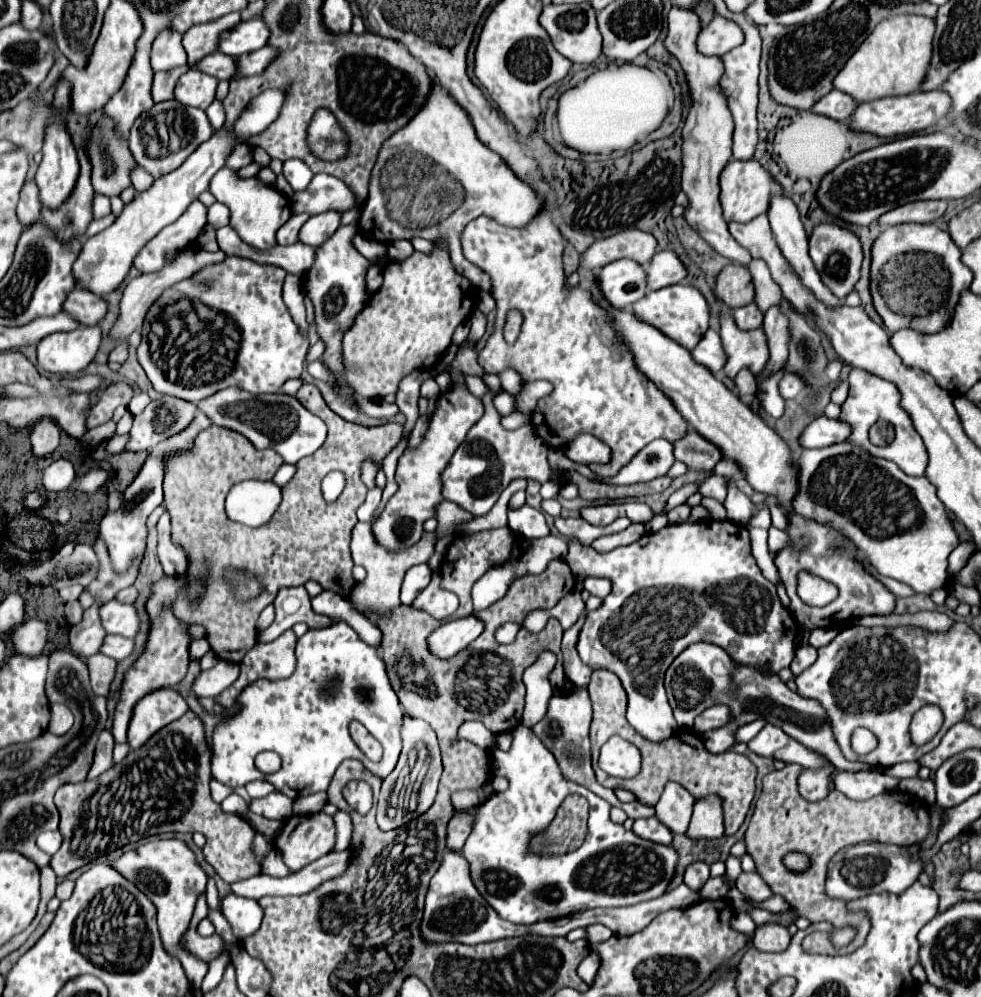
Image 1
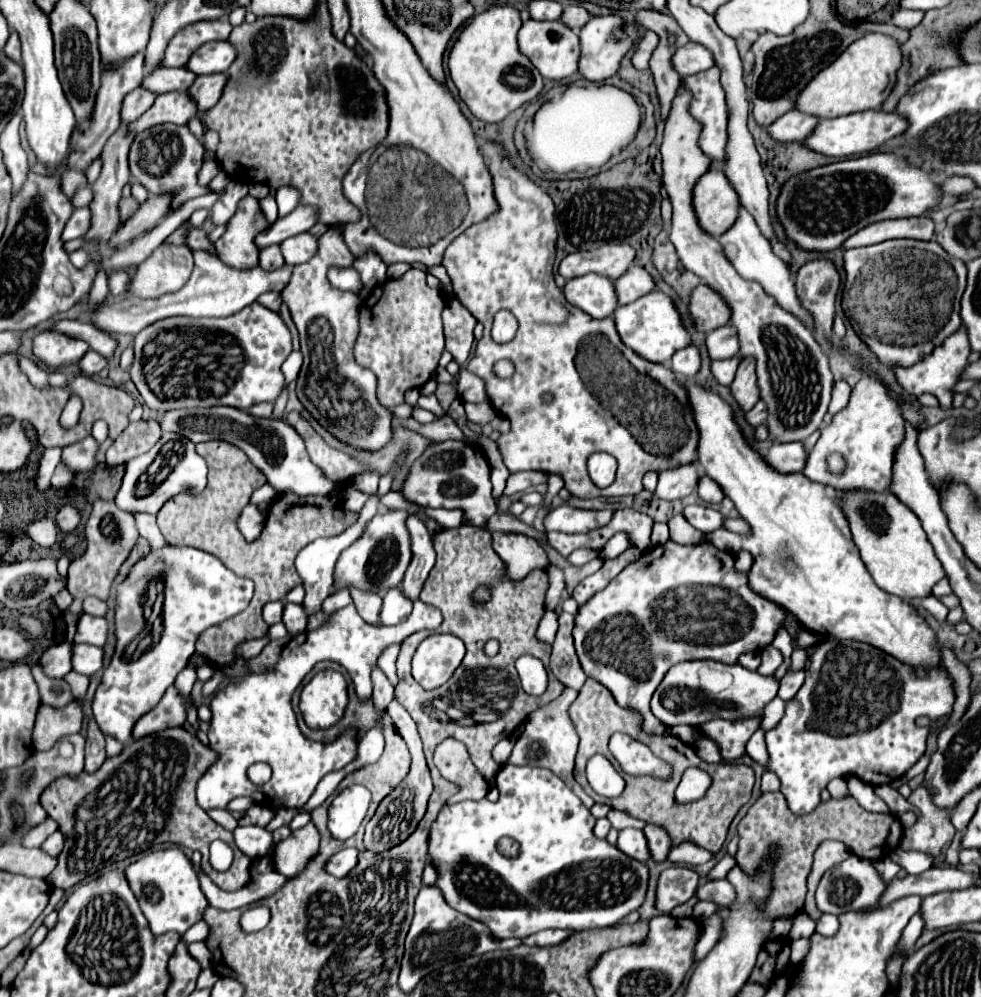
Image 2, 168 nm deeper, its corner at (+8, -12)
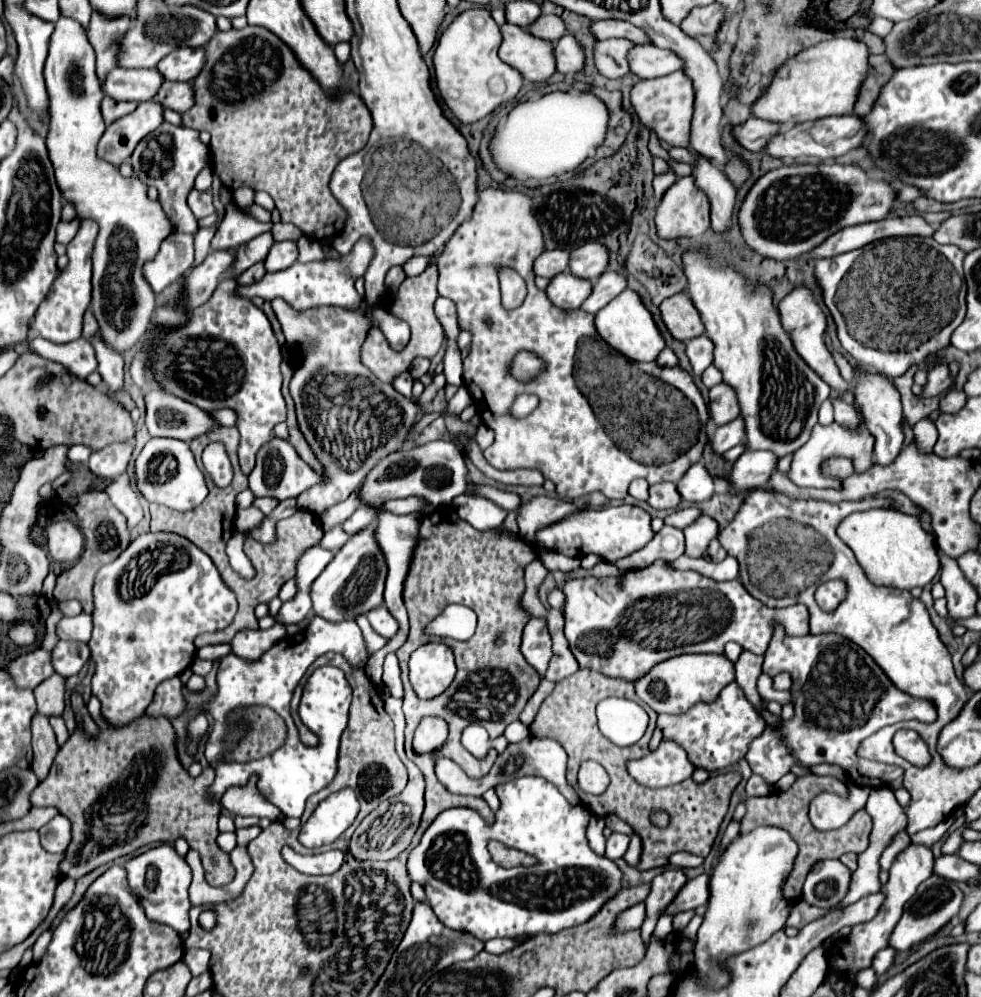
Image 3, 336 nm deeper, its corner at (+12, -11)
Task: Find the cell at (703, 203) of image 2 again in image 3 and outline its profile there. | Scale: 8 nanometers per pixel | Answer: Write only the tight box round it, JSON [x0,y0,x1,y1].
[656,177,710,239]

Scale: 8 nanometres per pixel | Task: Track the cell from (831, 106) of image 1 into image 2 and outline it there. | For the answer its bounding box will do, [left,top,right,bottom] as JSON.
[766,110,816,144]

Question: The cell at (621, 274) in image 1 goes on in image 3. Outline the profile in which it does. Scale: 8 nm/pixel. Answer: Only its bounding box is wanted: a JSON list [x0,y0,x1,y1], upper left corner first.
[546,273,592,309]

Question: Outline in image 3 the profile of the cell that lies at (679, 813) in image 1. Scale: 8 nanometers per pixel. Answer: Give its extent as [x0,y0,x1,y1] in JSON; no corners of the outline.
[624,835,642,865]

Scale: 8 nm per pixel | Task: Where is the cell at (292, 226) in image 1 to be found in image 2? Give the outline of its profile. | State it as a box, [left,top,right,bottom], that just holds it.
[260,246,284,270]

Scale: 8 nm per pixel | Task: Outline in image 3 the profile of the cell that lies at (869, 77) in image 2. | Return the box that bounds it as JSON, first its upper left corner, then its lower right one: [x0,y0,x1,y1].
[754,37,870,123]

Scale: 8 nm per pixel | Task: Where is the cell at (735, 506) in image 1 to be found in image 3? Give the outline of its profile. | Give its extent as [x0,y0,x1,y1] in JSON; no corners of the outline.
[678,463,714,503]

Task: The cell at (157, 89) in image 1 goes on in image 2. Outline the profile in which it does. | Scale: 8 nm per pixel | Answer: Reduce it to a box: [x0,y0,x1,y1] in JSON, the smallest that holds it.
[120,90,156,122]

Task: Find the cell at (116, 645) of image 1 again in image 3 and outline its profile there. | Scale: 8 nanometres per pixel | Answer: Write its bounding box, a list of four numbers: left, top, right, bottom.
[52,641,90,677]

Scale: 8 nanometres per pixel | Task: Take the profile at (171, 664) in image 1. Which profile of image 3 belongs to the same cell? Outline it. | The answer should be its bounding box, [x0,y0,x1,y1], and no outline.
[88,533,238,727]

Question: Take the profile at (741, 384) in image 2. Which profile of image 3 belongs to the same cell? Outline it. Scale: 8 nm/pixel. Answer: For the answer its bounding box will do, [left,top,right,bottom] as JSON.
[710,385,740,425]

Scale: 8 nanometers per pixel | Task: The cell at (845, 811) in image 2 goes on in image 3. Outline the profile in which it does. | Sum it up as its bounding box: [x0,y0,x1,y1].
[740,775,872,903]

